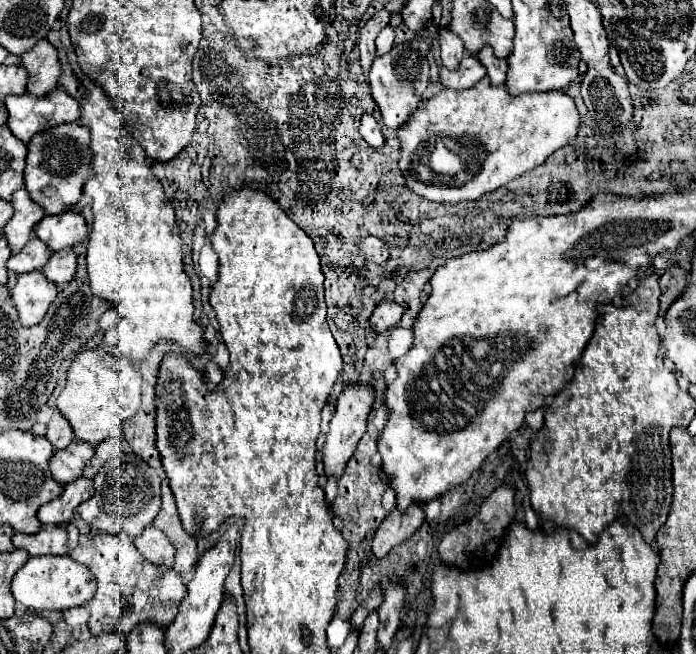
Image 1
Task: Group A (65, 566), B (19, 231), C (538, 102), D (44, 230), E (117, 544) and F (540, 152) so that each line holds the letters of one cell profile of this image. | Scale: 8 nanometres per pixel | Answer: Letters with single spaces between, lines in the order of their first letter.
A
B
C F
D
E

